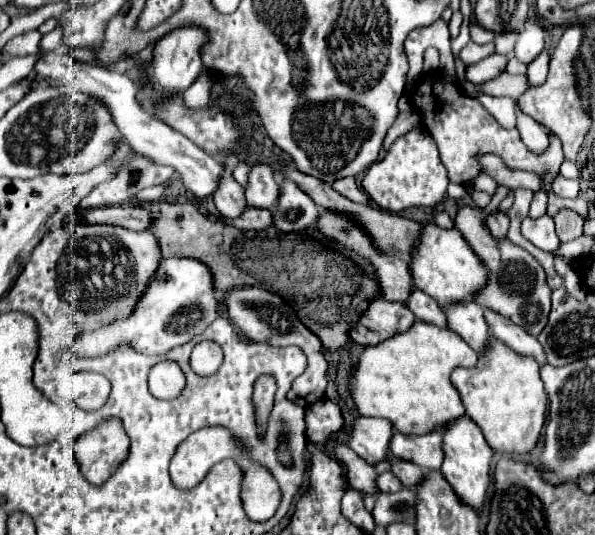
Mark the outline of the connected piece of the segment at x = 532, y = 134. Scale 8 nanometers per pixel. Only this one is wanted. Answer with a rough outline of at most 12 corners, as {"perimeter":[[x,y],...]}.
{"perimeter":[[517,111],[517,129],[533,153],[549,147],[547,129]]}

